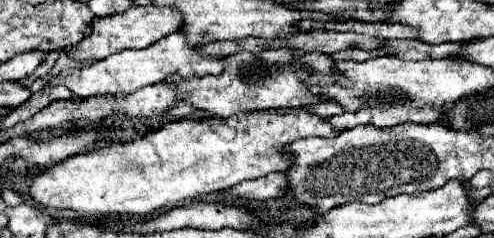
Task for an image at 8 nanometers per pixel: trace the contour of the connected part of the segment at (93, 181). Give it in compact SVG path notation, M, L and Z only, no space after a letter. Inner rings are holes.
M248 112L230 118L202 118L202 120L176 120L168 122L154 134L148 134L140 140L134 140L128 146L106 146L102 150L84 152L66 158L64 162L50 166L44 174L34 178L30 186L30 196L42 206L52 208L70 208L82 216L112 216L112 214L130 214L146 216L158 208L174 208L182 200L198 198L200 194L210 194L218 190L232 188L244 180L254 180L270 172L286 172L292 166L292 156L284 152L284 146L300 138L332 138L338 136L336 128L328 124L326 116L314 112L298 114L278 114L278 112Z

